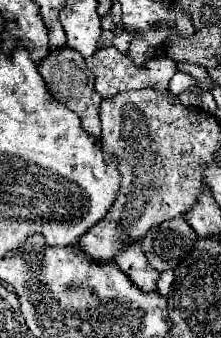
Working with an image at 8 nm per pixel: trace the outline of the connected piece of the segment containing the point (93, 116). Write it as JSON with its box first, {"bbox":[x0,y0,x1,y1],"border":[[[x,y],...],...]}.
{"bbox":[39,46,101,136],"border":[[[67,46],[65,50],[63,48],[49,50],[49,54],[39,62],[39,74],[43,76],[51,96],[57,98],[57,102],[63,102],[69,110],[73,110],[81,118],[83,130],[87,130],[93,136],[101,136],[101,122],[99,122],[101,96],[95,92],[95,76],[87,68],[85,58],[77,54],[77,50],[67,48]]]}

